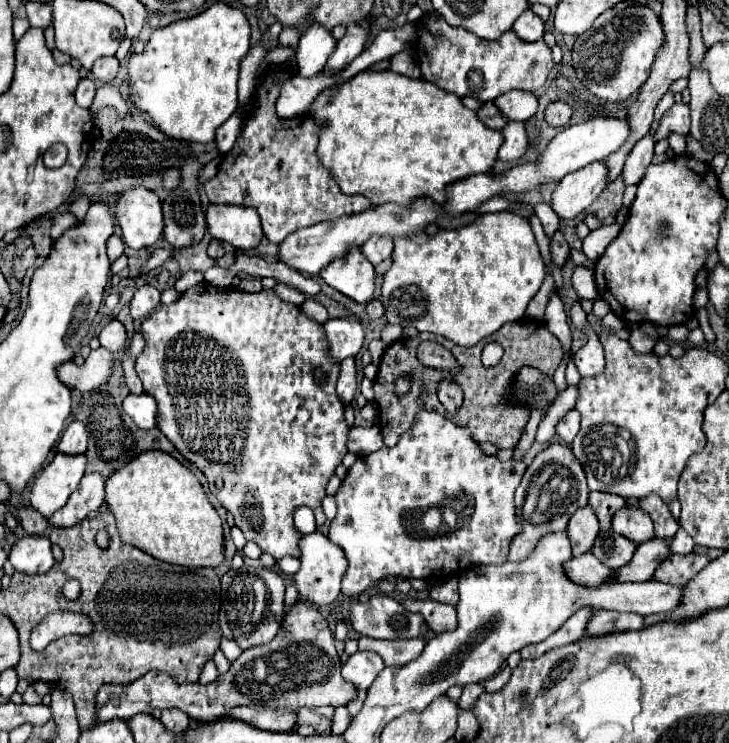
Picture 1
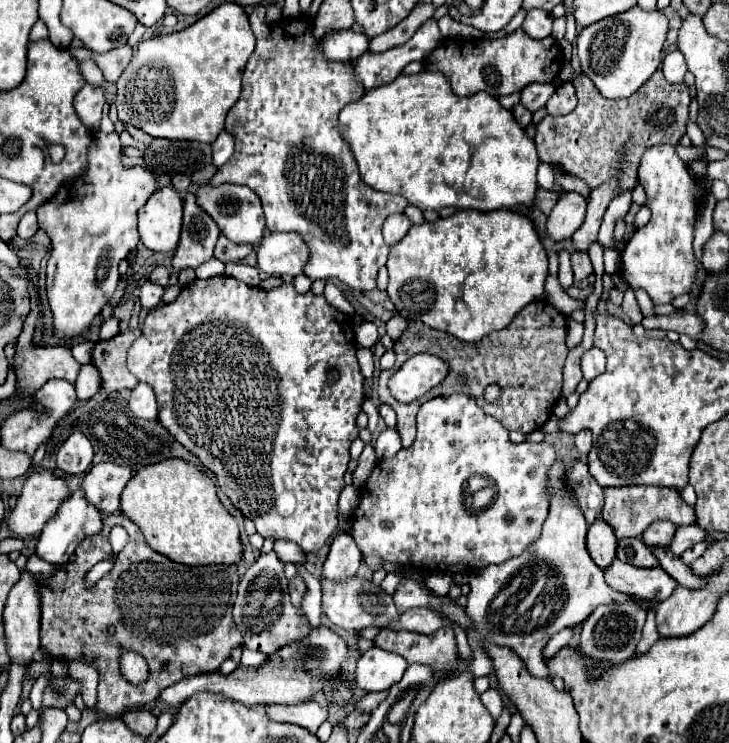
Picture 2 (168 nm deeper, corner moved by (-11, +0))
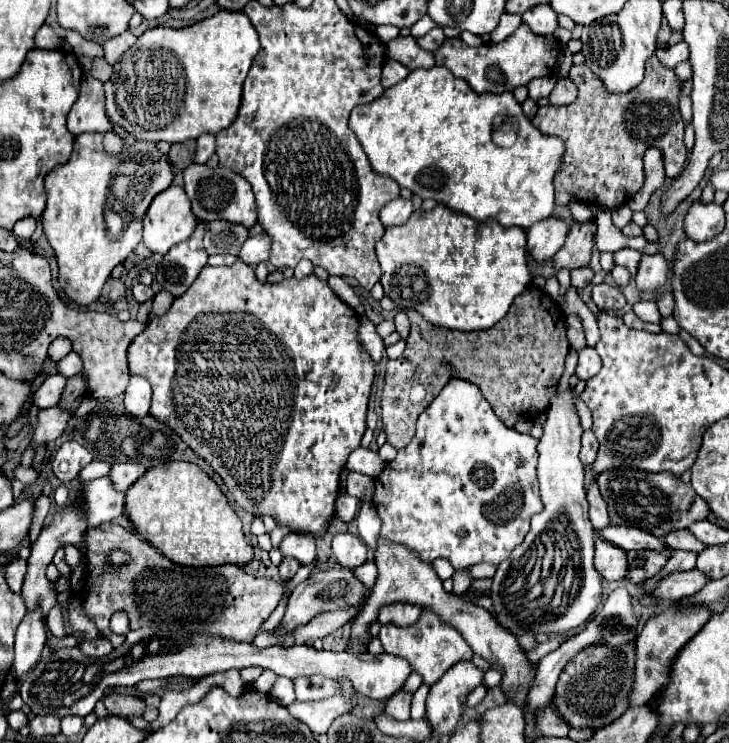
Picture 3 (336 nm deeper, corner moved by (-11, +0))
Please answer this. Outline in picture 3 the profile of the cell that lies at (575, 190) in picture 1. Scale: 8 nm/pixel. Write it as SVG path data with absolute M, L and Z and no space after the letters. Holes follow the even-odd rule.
M559 217L539 221L535 227L527 231L527 251L529 255L541 263L549 261L565 243L565 235L569 231L569 225L561 221Z

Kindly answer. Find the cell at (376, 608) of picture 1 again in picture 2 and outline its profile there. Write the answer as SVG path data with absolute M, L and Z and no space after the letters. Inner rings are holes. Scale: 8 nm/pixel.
M353 577L347 583L333 583L327 579L321 579L323 585L323 611L329 617L331 623L337 627L343 627L347 631L361 631L365 627L377 627L387 629L395 619L399 619L399 609L395 607L393 595L389 595L383 589L373 587L367 579Z

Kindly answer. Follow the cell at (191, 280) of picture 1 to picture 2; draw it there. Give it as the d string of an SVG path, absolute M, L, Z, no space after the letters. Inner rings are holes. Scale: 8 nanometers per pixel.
M185 195L183 201L183 229L173 257L173 267L177 271L191 267L197 269L201 263L213 257L213 249L219 237L219 227L207 211L195 205L195 195Z

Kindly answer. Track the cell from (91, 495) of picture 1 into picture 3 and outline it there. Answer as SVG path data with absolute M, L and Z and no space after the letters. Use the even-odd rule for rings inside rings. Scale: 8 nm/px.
M119 463L119 465L113 465L109 477L113 479L115 487L119 491L127 491L147 469L139 463Z

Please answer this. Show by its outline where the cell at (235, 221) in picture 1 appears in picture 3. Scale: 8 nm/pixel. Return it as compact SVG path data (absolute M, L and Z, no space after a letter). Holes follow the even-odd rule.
M193 163L183 171L185 179L185 193L191 199L193 211L199 219L211 221L211 219L225 219L231 223L241 223L245 227L253 227L257 223L257 211L255 211L255 197L251 191L251 185L247 179L243 179L239 173L225 169L225 167L207 167Z

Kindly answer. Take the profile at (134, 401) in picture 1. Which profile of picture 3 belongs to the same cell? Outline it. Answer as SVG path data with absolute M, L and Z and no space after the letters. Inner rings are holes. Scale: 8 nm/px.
M131 377L125 389L125 409L131 415L147 415L151 405L151 385L143 377Z

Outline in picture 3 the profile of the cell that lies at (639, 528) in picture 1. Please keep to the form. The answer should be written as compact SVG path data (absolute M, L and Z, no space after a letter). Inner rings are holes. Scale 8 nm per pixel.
M681 529L681 531L671 531L669 535L665 535L663 539L673 551L681 549L681 551L703 551L703 547L707 547L705 543L699 543L699 539L695 539L695 535L691 535L689 529Z

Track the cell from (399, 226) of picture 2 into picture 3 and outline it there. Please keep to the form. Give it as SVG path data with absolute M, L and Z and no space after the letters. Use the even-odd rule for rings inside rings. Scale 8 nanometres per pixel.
M393 199L391 203L387 203L381 211L381 221L385 227L389 225L397 225L397 223L405 223L413 213L413 203L411 199Z

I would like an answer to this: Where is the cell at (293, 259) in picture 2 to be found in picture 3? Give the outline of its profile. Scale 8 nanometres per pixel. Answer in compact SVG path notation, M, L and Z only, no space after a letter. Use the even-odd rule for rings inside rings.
M259 233L259 235L251 235L243 243L243 247L241 247L241 251L239 251L237 257L243 263L255 267L255 265L259 265L263 261L269 261L269 253L271 253L271 241L267 239L265 233Z

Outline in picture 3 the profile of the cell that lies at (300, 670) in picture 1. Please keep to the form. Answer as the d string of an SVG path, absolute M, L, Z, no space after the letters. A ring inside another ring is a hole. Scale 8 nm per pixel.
M283 557L281 565L279 565L279 575L281 575L281 579L293 579L297 569L299 569L299 563L293 557Z

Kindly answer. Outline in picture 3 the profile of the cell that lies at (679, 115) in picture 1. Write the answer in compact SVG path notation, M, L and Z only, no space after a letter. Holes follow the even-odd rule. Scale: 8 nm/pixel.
M657 55L647 59L643 83L627 95L609 93L603 81L585 63L573 65L569 77L579 87L577 99L567 107L541 107L533 117L535 127L545 135L561 137L565 143L563 169L555 177L557 205L569 205L571 201L593 203L607 209L625 205L645 183L643 155L649 147L661 149L667 177L673 179L683 171L687 149L683 143L685 123L677 105L679 79Z

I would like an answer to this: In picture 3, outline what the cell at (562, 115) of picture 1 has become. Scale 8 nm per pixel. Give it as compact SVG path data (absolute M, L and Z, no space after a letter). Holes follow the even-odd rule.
M569 77L559 79L557 85L553 87L551 95L549 95L551 105L569 105L575 97L577 97L577 87Z

